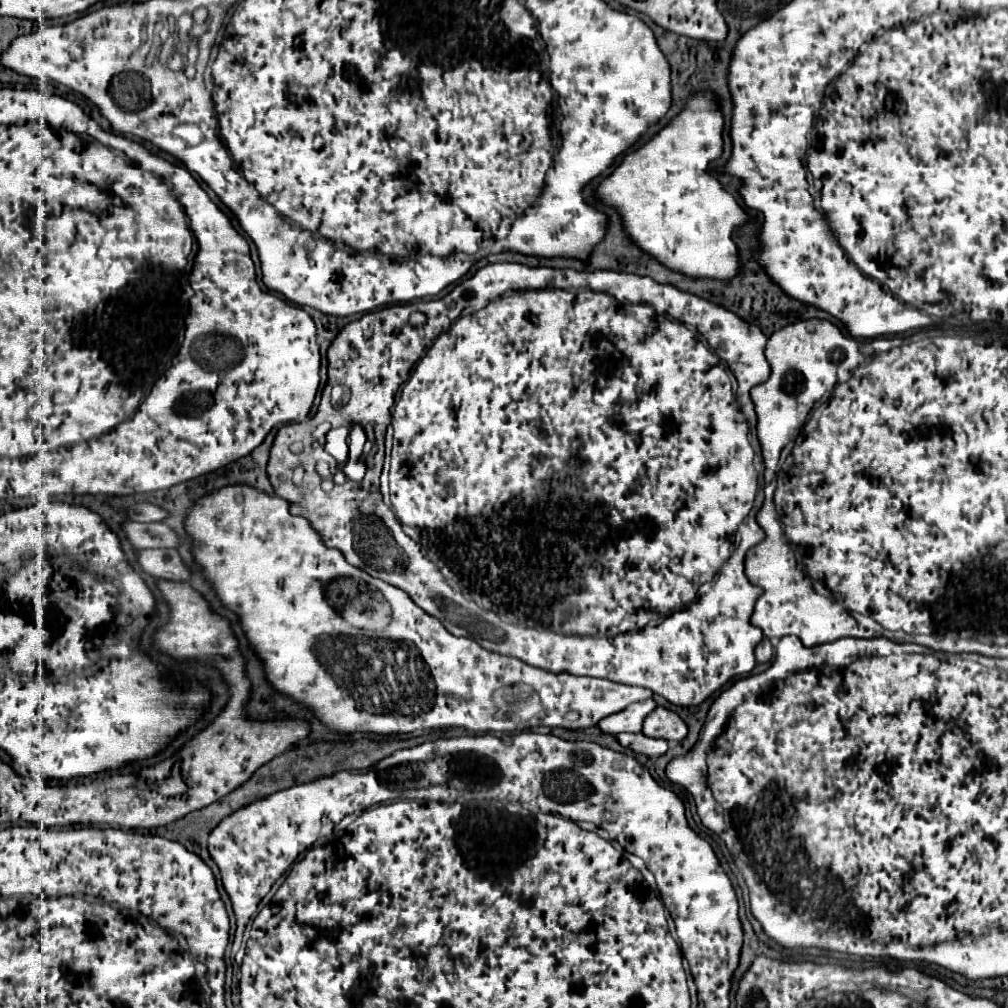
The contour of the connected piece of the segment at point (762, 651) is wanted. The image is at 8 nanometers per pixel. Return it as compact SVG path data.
M763 638L755 646L755 658L757 658L757 662L769 662L773 658L773 646L771 646L769 638Z

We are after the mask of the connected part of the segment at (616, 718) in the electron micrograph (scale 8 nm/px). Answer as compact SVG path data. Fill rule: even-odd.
M645 700L645 702L637 702L633 706L627 706L625 710L621 710L621 714L611 714L609 718L603 718L599 722L599 728L605 734L619 734L619 732L641 732L643 720L645 716L655 708L655 700Z

